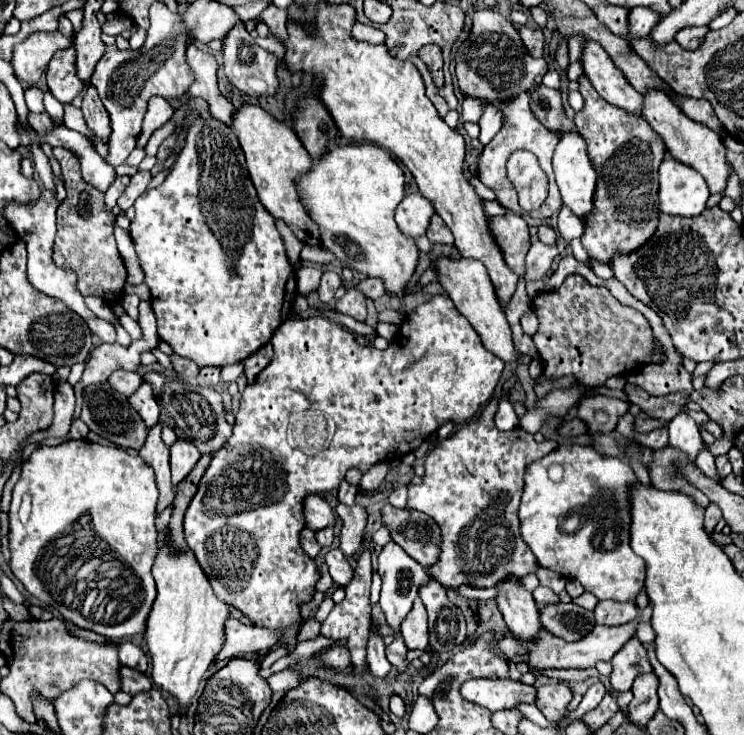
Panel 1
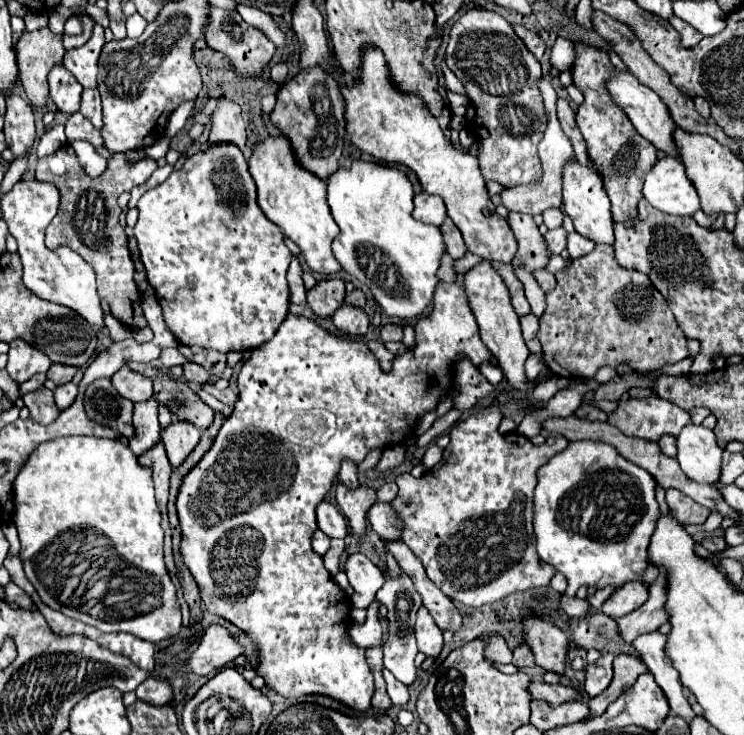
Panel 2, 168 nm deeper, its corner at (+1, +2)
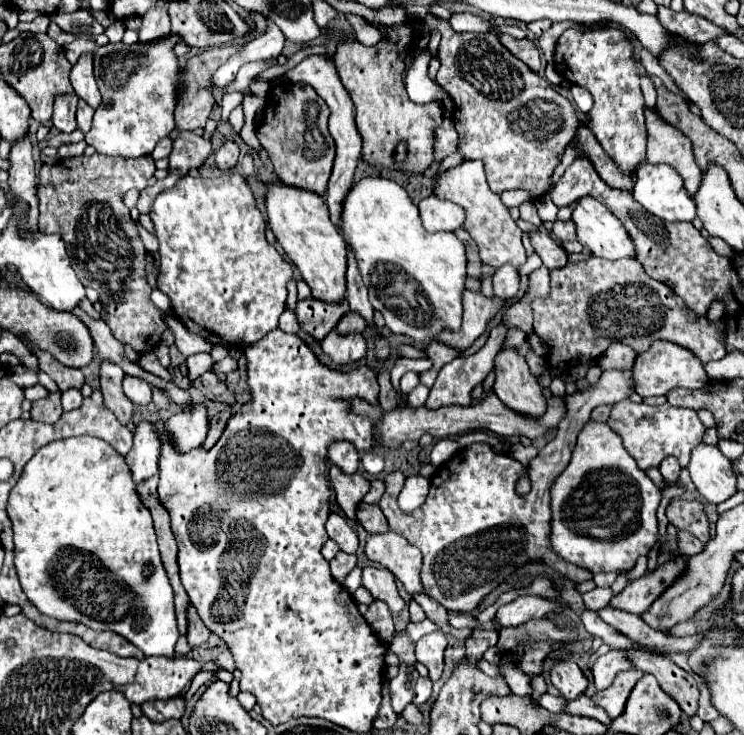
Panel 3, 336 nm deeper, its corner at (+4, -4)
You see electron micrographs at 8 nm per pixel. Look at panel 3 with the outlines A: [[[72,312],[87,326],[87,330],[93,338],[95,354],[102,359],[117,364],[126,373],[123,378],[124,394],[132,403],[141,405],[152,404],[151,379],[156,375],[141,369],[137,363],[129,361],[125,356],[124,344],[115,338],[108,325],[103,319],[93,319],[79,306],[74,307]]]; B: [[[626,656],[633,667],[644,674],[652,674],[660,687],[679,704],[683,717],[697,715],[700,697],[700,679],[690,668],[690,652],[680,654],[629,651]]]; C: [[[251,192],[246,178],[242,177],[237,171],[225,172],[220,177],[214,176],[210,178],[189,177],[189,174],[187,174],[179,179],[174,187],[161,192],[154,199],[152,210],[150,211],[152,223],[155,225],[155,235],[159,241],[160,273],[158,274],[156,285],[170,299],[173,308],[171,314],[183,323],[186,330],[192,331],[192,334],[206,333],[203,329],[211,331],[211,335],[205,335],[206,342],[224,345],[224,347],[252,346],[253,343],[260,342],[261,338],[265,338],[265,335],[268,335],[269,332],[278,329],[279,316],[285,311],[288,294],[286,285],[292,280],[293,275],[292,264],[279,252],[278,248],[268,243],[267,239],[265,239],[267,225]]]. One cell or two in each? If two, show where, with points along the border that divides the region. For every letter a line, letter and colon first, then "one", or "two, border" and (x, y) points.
A: two, border (126, 375), (139, 376), (149, 384)
B: two, border (664, 655), (681, 667), (697, 677)
C: one

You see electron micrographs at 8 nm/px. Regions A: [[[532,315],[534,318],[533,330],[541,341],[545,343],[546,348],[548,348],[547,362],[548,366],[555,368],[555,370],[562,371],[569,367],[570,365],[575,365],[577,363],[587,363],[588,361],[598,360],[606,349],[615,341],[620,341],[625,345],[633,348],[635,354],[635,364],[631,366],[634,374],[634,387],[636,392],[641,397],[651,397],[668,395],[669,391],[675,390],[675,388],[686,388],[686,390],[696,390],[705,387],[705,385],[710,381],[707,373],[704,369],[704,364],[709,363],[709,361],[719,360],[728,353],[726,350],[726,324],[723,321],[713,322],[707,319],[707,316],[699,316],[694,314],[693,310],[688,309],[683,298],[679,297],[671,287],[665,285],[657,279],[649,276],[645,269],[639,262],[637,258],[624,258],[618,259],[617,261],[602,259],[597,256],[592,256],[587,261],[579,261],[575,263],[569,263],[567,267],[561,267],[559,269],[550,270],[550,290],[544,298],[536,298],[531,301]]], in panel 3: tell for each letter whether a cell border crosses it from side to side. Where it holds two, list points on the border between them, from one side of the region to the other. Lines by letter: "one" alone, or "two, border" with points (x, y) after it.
A: two, border (637, 355), (643, 352), (655, 340), (663, 339), (677, 342), (688, 348), (703, 364)

